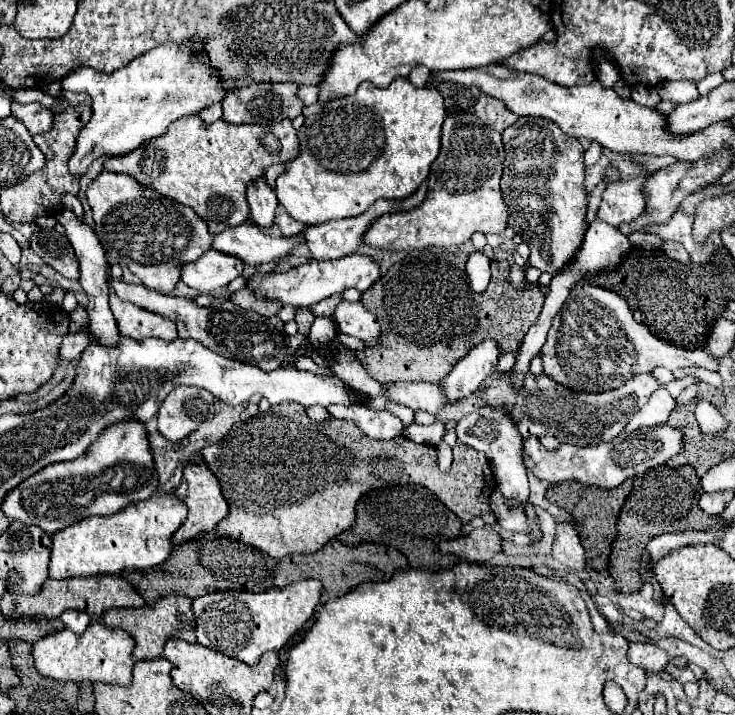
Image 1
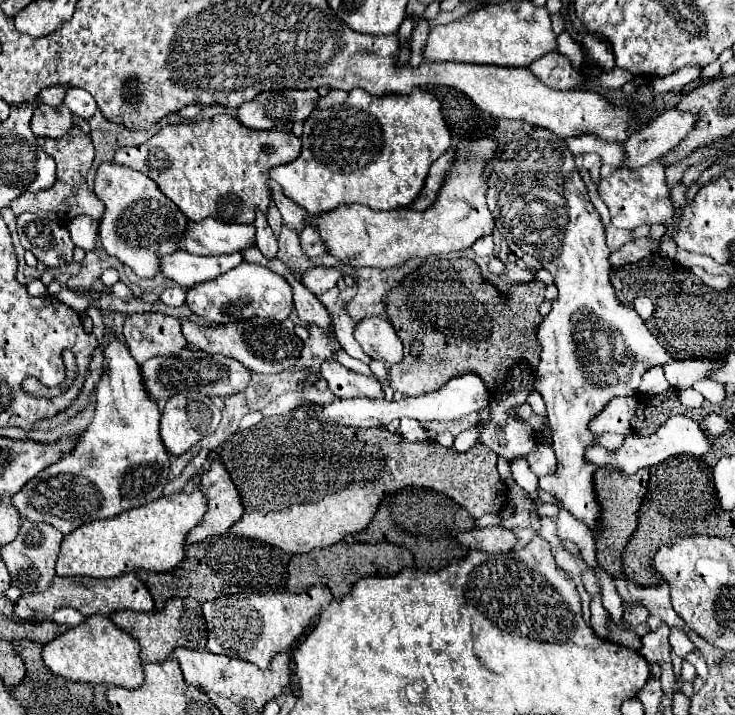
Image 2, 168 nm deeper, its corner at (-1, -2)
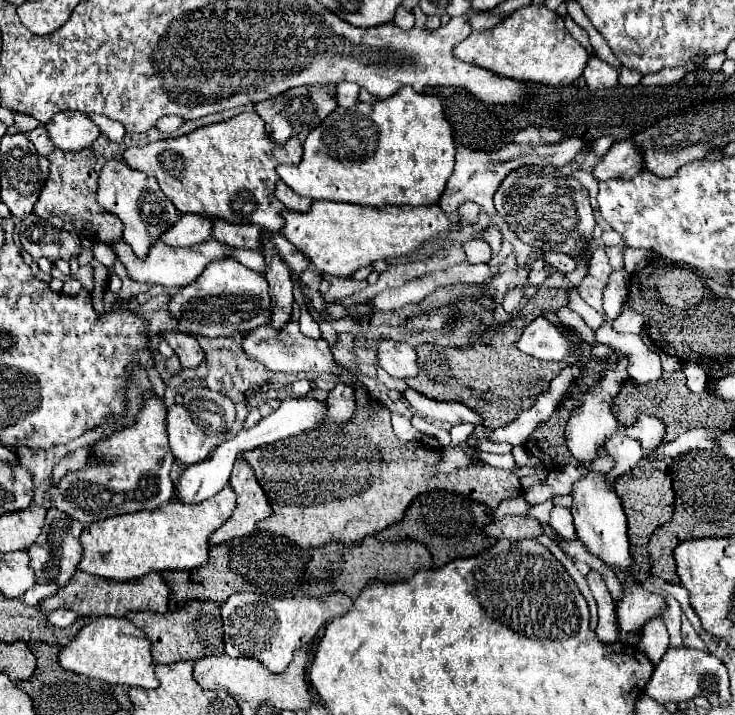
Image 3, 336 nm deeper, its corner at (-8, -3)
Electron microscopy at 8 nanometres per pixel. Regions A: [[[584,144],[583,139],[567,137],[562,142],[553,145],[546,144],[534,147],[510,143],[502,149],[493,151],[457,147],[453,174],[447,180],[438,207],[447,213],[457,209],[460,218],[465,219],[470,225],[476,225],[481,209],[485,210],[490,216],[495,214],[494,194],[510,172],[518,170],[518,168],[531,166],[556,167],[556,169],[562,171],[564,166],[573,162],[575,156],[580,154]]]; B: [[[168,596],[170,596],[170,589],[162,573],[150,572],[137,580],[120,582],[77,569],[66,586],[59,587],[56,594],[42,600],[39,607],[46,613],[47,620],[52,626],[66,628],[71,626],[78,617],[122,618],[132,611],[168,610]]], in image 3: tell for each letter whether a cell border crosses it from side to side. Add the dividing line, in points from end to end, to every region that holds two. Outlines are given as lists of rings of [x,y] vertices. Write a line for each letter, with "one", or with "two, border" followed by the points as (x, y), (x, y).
A: two, border (458, 209), (467, 200), (473, 201), (480, 209)
B: two, border (46, 613), (49, 610), (65, 607), (73, 610), (79, 616)

